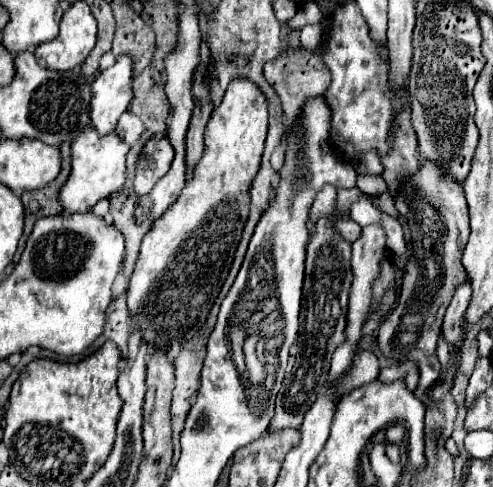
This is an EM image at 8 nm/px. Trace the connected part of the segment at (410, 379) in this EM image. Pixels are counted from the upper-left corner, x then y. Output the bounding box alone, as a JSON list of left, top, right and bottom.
[378,364,418,386]

